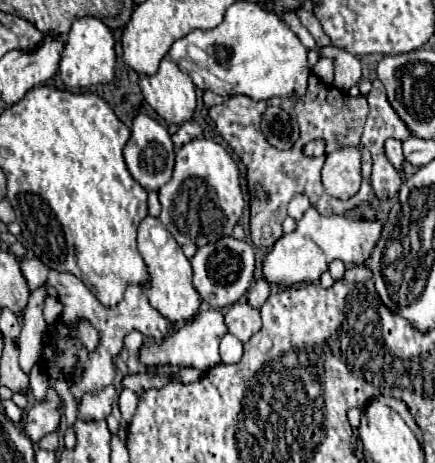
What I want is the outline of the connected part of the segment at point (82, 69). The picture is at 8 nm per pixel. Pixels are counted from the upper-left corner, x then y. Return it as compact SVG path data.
M80 17L72 23L72 29L66 39L66 47L60 61L60 77L68 89L74 87L90 87L98 83L108 83L114 77L116 69L116 51L114 51L114 35L108 25L104 25L98 17Z

